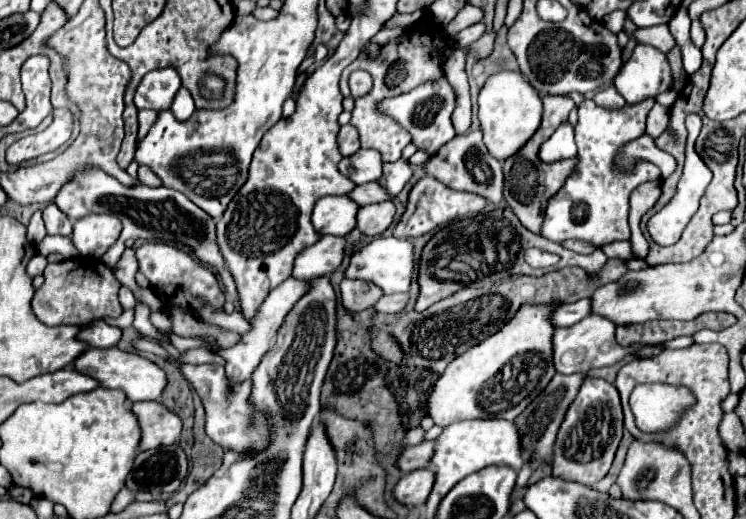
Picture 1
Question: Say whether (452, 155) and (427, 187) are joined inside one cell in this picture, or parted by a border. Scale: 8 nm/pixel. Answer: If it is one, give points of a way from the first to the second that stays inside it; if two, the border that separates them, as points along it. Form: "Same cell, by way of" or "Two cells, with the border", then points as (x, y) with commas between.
Two cells, with the border (426, 175), (433, 176), (438, 182), (441, 182), (449, 189), (480, 195), (490, 203), (490, 206)

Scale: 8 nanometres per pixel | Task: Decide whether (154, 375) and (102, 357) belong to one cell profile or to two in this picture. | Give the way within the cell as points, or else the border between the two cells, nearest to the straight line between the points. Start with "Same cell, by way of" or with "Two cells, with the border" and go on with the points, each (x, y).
Same cell, by way of (129, 370)

